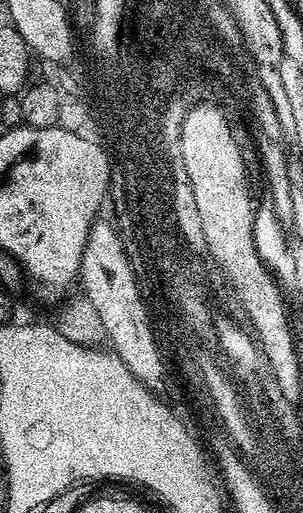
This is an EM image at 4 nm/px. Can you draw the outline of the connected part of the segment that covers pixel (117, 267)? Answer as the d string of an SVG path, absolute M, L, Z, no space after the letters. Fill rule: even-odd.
M99 219L91 226L85 251L81 255L78 280L81 285L83 281L82 292L101 315L110 348L146 389L159 391L167 377L167 369L163 366L165 353L157 340L153 318L143 300L130 259L127 258L123 239L114 224L106 225L103 219Z

